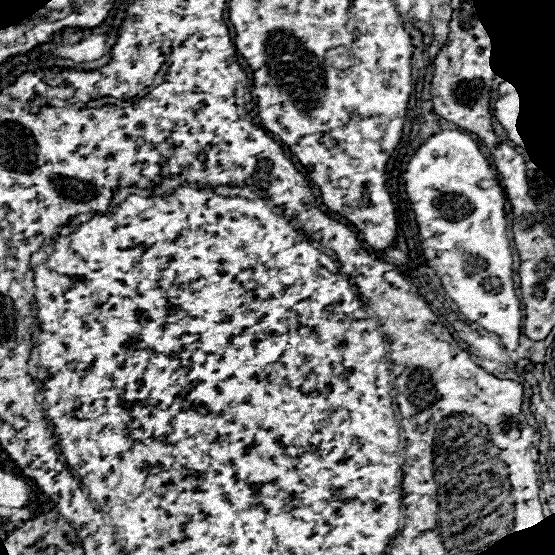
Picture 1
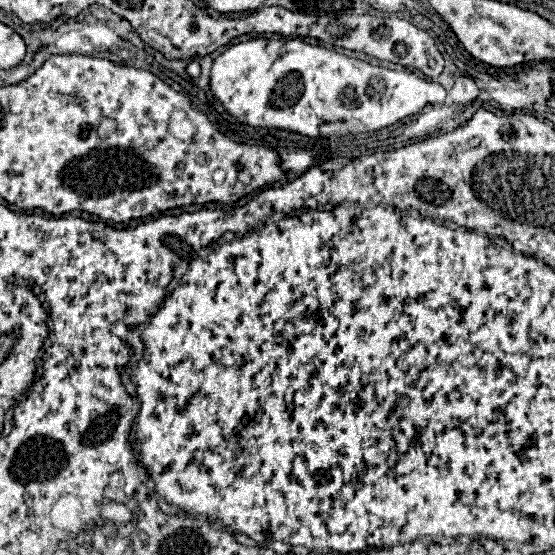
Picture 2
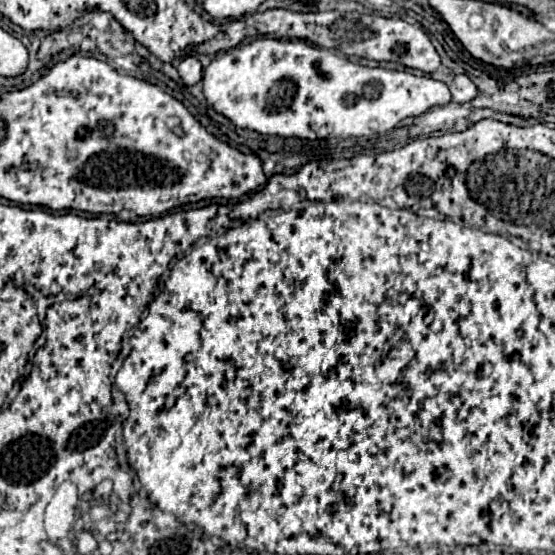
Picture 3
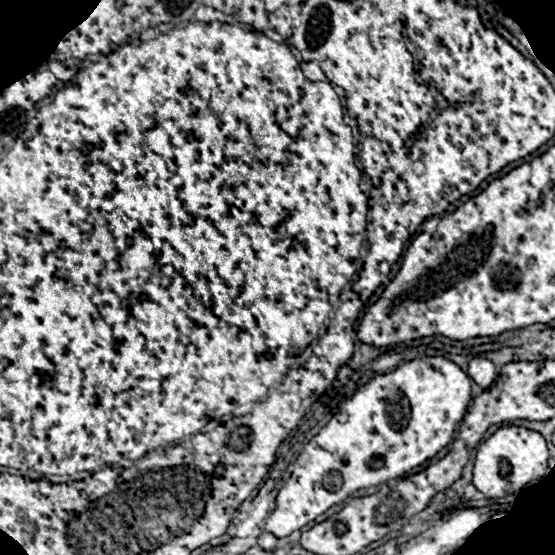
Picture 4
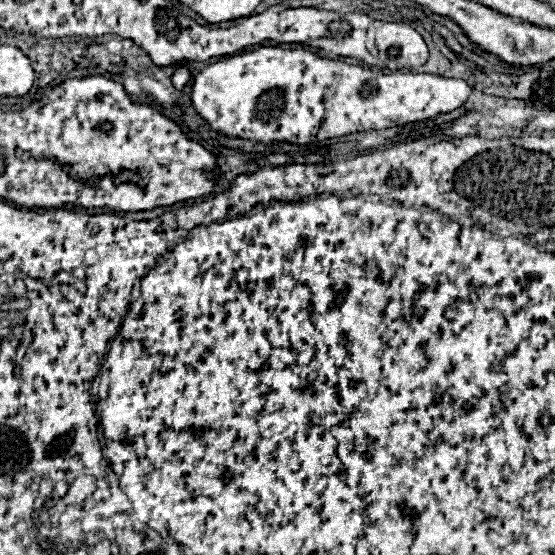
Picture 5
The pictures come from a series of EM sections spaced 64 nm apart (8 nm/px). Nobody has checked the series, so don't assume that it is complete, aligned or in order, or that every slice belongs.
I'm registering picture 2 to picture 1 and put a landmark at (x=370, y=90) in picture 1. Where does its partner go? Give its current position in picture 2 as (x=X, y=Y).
(x=148, y=114)

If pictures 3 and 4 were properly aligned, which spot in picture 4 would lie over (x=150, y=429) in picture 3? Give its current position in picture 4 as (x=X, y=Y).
(x=272, y=80)

